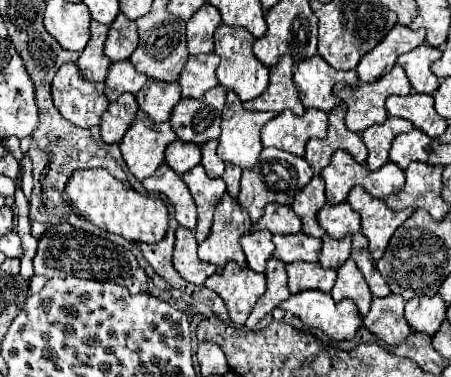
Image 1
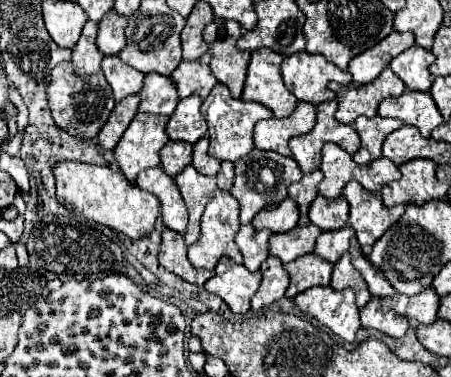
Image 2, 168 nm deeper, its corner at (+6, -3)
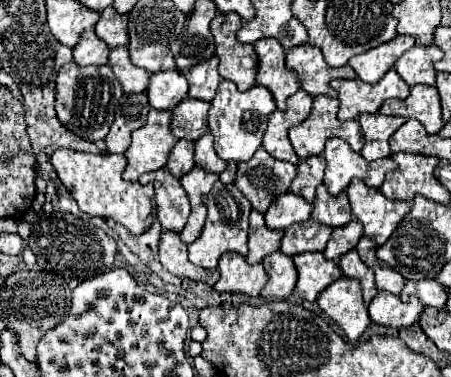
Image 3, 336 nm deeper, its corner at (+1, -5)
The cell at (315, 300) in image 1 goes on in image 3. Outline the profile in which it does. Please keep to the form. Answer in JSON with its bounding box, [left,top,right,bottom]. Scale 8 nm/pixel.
[317,279,371,343]

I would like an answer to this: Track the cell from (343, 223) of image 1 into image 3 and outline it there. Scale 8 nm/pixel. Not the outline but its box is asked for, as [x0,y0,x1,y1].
[311,185,353,227]

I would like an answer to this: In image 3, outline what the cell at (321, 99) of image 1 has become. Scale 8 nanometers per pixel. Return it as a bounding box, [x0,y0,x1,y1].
[287,43,355,97]

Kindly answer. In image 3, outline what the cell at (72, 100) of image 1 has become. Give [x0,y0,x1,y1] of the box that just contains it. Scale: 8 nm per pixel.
[55,63,123,141]

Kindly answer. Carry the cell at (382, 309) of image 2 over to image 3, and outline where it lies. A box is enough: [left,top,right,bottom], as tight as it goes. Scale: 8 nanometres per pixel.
[369,291,423,329]

